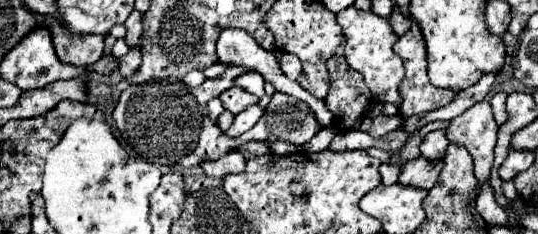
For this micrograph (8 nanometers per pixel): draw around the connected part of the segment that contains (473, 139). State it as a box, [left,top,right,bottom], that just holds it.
[445,101,497,185]

